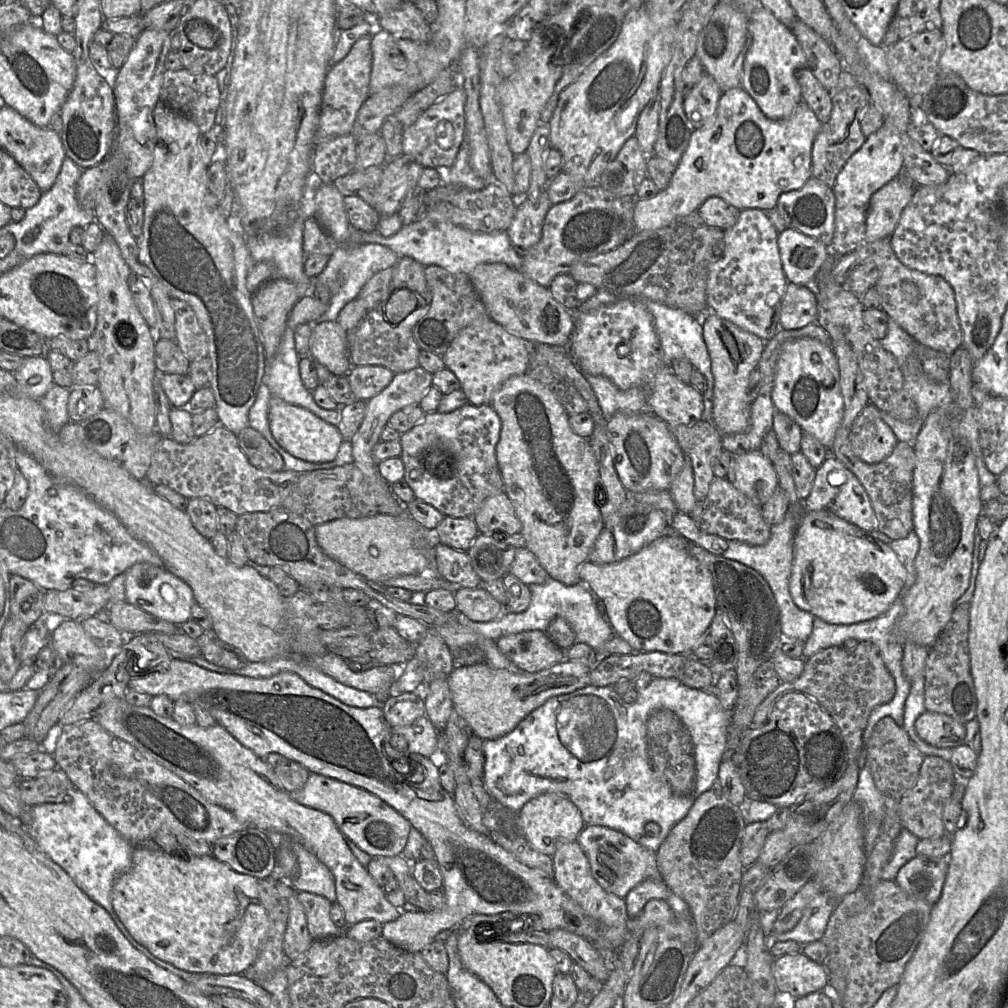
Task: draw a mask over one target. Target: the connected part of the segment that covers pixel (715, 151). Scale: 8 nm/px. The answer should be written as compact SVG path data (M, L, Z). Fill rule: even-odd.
M742 86L723 92L717 112L702 128L695 129L669 186L650 199L635 199L635 232L657 230L699 209L709 197L720 197L739 210L750 208L768 211L777 206L779 196L798 190L812 178L812 148L822 127L815 113L802 100L785 119L771 120Z

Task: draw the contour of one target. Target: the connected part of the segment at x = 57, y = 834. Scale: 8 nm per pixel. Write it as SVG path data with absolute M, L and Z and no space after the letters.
M75 787L67 791L62 802L43 803L31 807L31 822L27 830L41 850L59 865L90 899L109 913L126 939L145 955L146 948L130 935L111 903L113 883L119 875L130 868L134 846L127 842Z

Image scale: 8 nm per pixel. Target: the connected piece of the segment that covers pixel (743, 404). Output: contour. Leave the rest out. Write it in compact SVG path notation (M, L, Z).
M710 313L703 323L703 338L714 377L712 424L722 436L744 432L749 426L751 408L747 387L762 357L766 341L715 313Z

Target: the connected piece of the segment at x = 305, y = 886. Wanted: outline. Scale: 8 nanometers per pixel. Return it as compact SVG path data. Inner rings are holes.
M270 833L269 839L276 850L282 847L292 848L296 854L298 872L287 880L296 891L319 894L332 903L337 902L334 876L314 853L280 833Z

